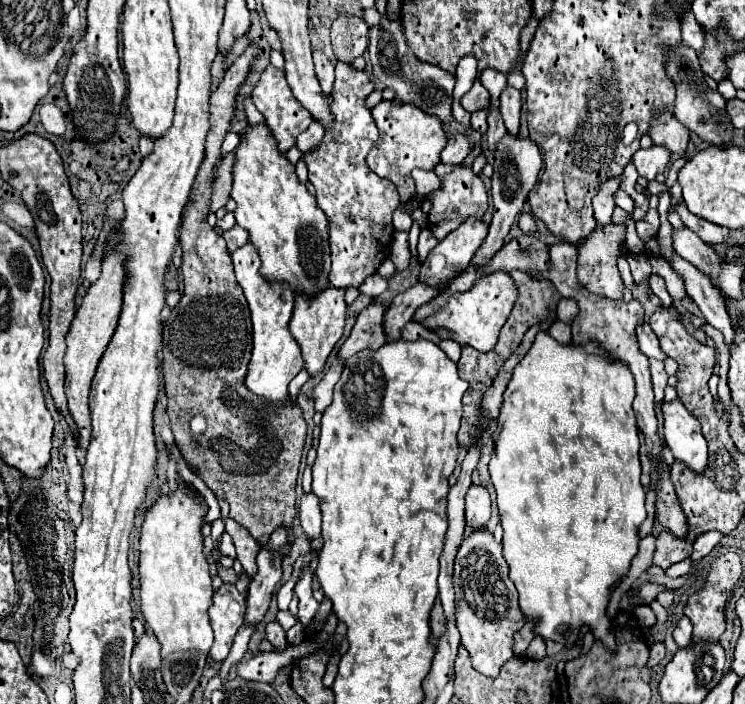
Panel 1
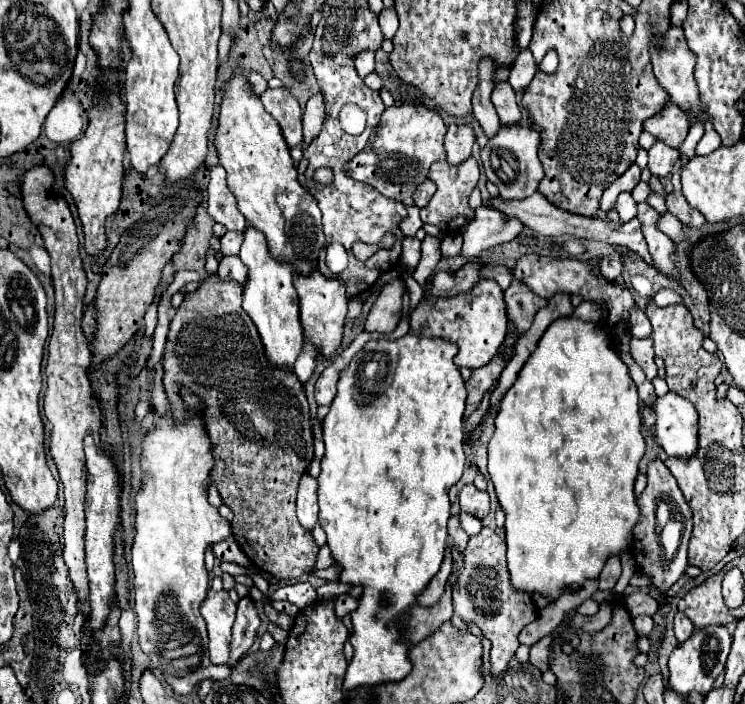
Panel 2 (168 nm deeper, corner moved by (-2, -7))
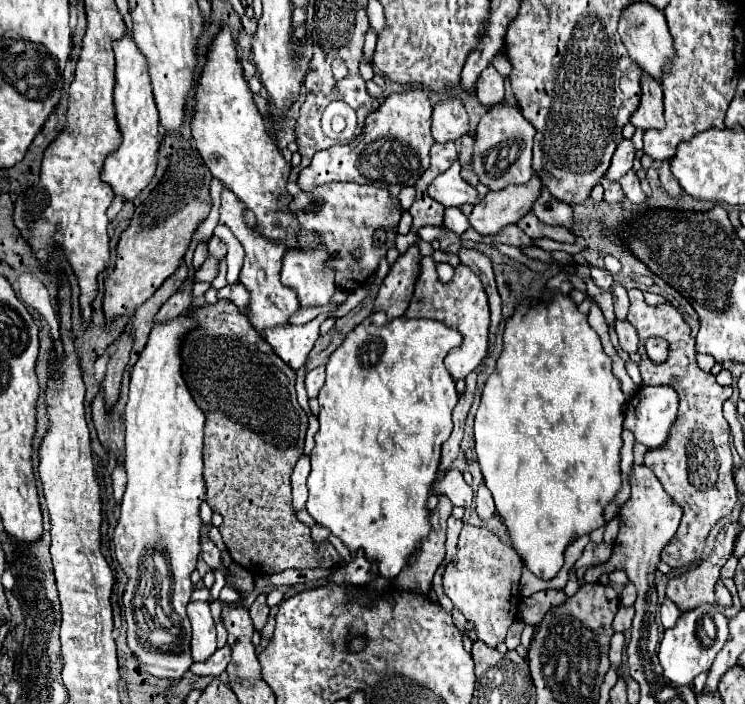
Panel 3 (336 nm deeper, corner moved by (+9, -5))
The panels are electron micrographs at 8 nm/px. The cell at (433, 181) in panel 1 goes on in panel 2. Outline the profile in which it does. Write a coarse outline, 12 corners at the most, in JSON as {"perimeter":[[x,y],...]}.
{"perimeter":[[430,179],[414,193],[416,207],[424,207],[436,191]]}

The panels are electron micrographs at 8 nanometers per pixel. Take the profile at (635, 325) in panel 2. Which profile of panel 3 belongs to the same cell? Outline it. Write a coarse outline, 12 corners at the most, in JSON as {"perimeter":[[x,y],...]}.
{"perimeter":[[613,283],[615,315],[627,319],[629,313],[627,289]]}

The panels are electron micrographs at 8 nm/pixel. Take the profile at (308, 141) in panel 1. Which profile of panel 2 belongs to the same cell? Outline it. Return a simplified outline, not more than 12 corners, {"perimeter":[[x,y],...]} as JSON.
{"perimeter":[[322,93],[304,111],[304,143],[320,133],[324,123]]}

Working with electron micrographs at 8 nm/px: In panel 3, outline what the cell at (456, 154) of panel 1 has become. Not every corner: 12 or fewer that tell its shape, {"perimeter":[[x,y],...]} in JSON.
{"perimeter":[[459,99],[433,109],[433,139],[457,141],[469,131]]}

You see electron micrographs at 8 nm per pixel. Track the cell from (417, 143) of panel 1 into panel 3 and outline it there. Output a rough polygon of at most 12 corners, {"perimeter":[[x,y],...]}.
{"perimeter":[[425,91],[391,93],[347,145],[315,153],[297,185],[389,191],[429,167]]}

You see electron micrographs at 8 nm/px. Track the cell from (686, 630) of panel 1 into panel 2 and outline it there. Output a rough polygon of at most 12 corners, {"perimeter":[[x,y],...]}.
{"perimeter":[[682,611],[674,617],[680,643],[694,633],[694,625]]}

